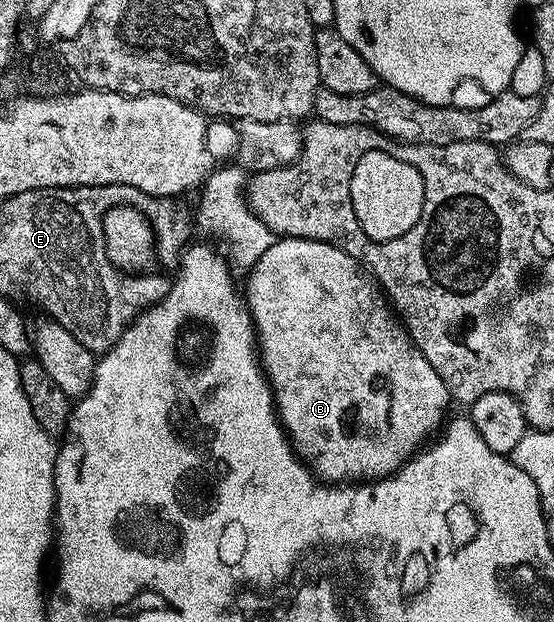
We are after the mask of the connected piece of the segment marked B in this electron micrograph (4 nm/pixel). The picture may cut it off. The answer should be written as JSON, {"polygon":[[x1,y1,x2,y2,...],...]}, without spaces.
{"polygon":[[281,236,257,254,257,263,252,270,248,271,247,278,249,278,249,294,247,290,249,315,253,318,253,328,257,332,261,365,265,371,265,377,269,380,269,386,273,389,277,416,281,419,281,425,285,427,285,432,289,435,298,458,322,483,368,484,376,482,379,478,388,478,389,475,401,469,442,429,447,418,445,409,451,406,449,389,445,387,443,380,439,380,439,372,435,372,435,368,427,364,427,356,419,352,419,348,409,337,405,323,395,313,373,275,368,273,365,267,360,262,356,262,350,254,343,252,337,246,319,240]]}

